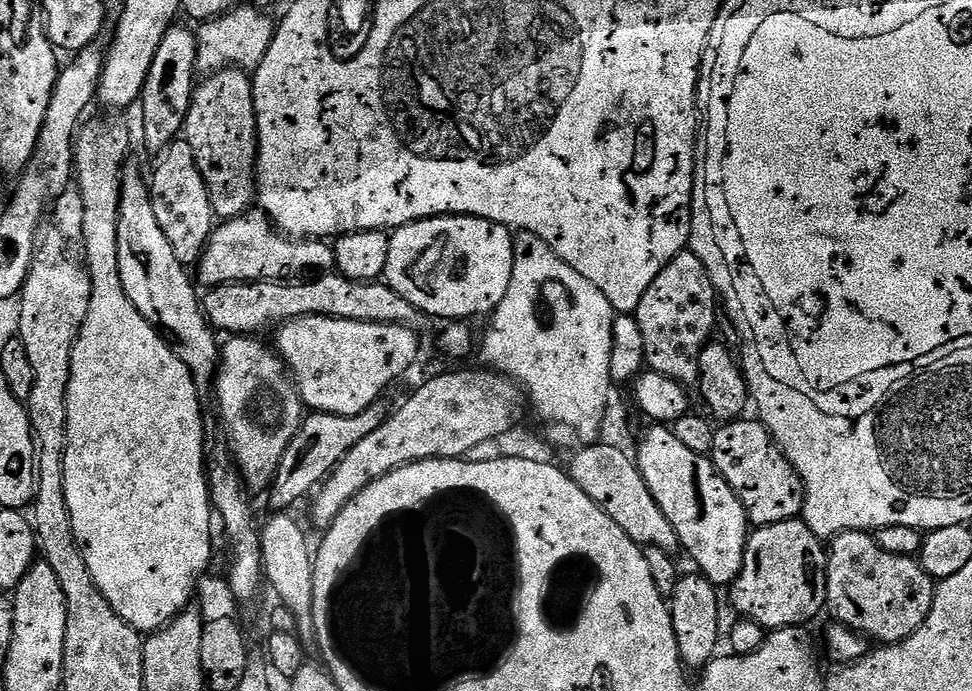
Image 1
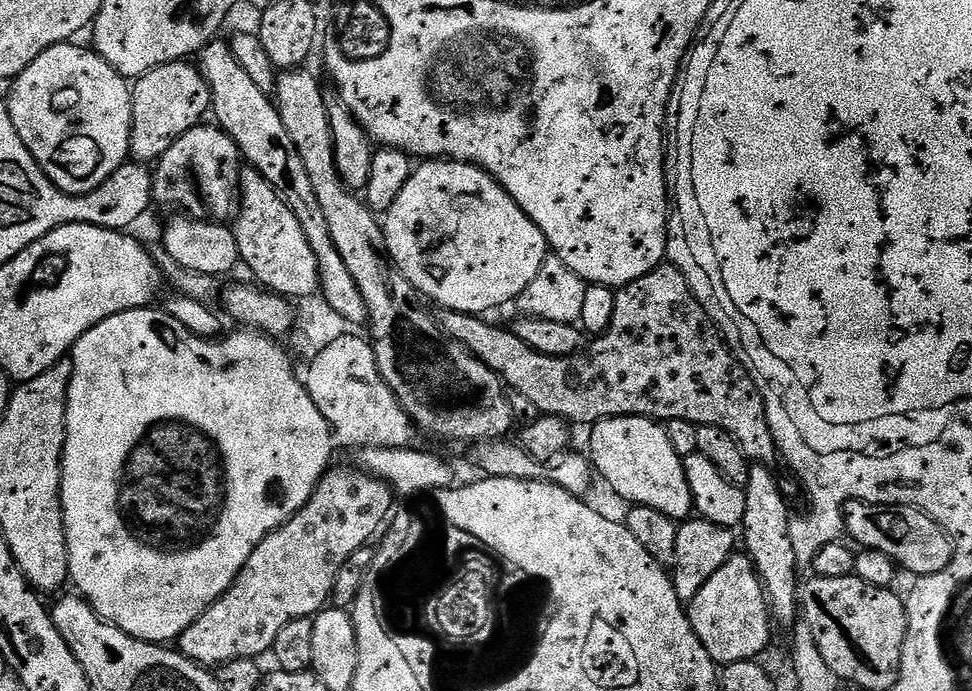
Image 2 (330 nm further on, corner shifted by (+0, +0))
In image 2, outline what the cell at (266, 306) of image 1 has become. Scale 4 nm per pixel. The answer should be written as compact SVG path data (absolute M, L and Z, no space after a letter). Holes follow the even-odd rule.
M670 262L661 264L650 274L619 289L610 326L591 341L592 345L582 347L572 356L548 357L539 353L507 327L504 329L496 324L487 324L484 321L487 319L480 314L437 307L434 315L436 323L446 335L454 338L454 342L466 346L470 354L494 370L494 374L513 393L516 391L522 399L529 400L537 408L537 413L557 416L573 425L576 423L585 426L615 416L645 416L647 420L657 422L685 420L697 426L709 424L729 432L749 461L772 466L778 460L776 443L764 409L764 399L752 381L752 373L738 362L734 363L734 357L725 344L720 329L710 319L708 311L700 305L684 275Z

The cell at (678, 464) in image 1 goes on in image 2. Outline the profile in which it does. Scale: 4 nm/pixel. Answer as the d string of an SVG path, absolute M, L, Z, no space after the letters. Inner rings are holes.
M615 416L591 425L590 432L592 437L588 440L587 451L595 475L599 479L601 476L622 499L629 500L629 505L650 506L677 522L683 522L693 515L692 495L686 482L684 461L674 450L674 446L670 446L668 429L663 423L647 420L645 416Z

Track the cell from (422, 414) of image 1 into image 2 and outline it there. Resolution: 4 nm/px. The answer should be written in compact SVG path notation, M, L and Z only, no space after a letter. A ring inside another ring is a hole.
M359 466L336 467L329 467L324 473L314 494L308 499L306 506L302 506L302 510L298 510L281 528L258 542L254 554L250 554L238 578L234 578L230 587L181 634L178 651L186 659L212 670L238 658L260 658L263 652L264 655L271 653L274 638L278 638L278 630L282 630L286 622L294 622L303 616L312 618L316 613L324 611L332 599L336 575L340 573L350 554L365 547L369 543L368 539L385 527L394 508L394 492L385 480L365 472Z

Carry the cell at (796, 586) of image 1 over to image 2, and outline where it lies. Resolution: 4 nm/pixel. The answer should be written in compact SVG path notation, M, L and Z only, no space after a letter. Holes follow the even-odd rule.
M747 554L732 555L722 570L712 575L710 582L706 582L706 586L702 586L702 590L698 590L698 594L687 601L686 611L694 634L698 634L698 642L706 646L706 654L710 654L717 666L733 664L739 660L756 660L767 650L768 643L772 640L774 621L768 606L768 596L764 593L764 583L760 581L760 575Z

